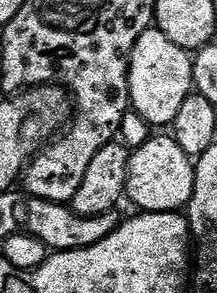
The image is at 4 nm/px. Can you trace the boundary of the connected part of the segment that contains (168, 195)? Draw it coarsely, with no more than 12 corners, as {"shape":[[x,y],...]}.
{"shape":[[168,134],[129,156],[134,208],[188,208],[194,160]]}

